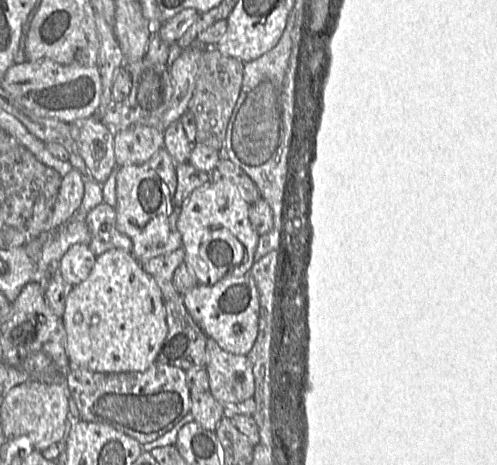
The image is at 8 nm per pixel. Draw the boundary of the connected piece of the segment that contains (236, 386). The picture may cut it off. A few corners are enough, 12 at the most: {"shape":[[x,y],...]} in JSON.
{"shape":[[206,342],[209,393],[223,406],[253,398],[252,365]]}

